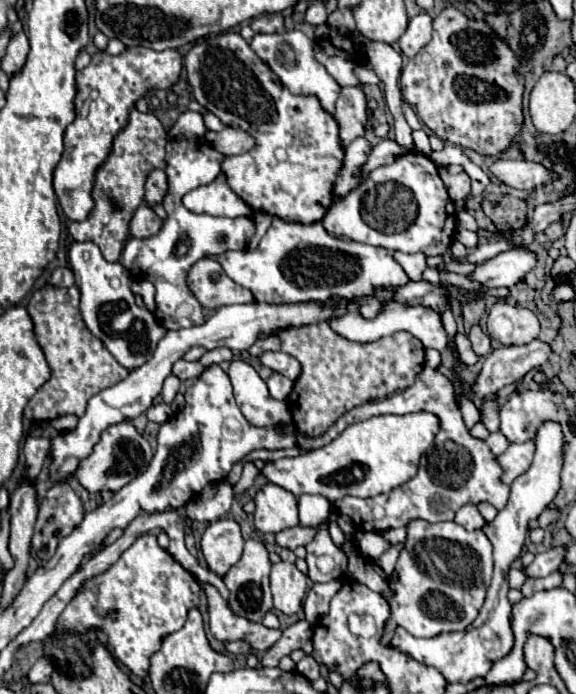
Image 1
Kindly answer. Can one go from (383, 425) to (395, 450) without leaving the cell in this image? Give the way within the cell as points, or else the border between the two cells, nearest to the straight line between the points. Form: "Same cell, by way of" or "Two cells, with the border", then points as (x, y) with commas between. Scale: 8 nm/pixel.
Same cell, by way of (385, 440)

